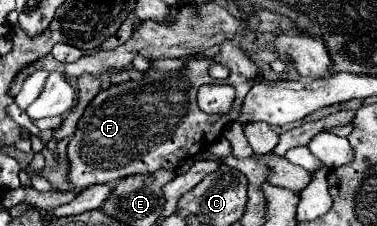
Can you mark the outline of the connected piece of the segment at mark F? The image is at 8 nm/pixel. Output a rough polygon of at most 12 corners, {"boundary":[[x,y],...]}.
{"boundary":[[233,40],[213,58],[151,60],[101,90],[67,146],[85,190],[177,170],[227,120],[197,106],[213,60],[243,100],[259,68]]}

